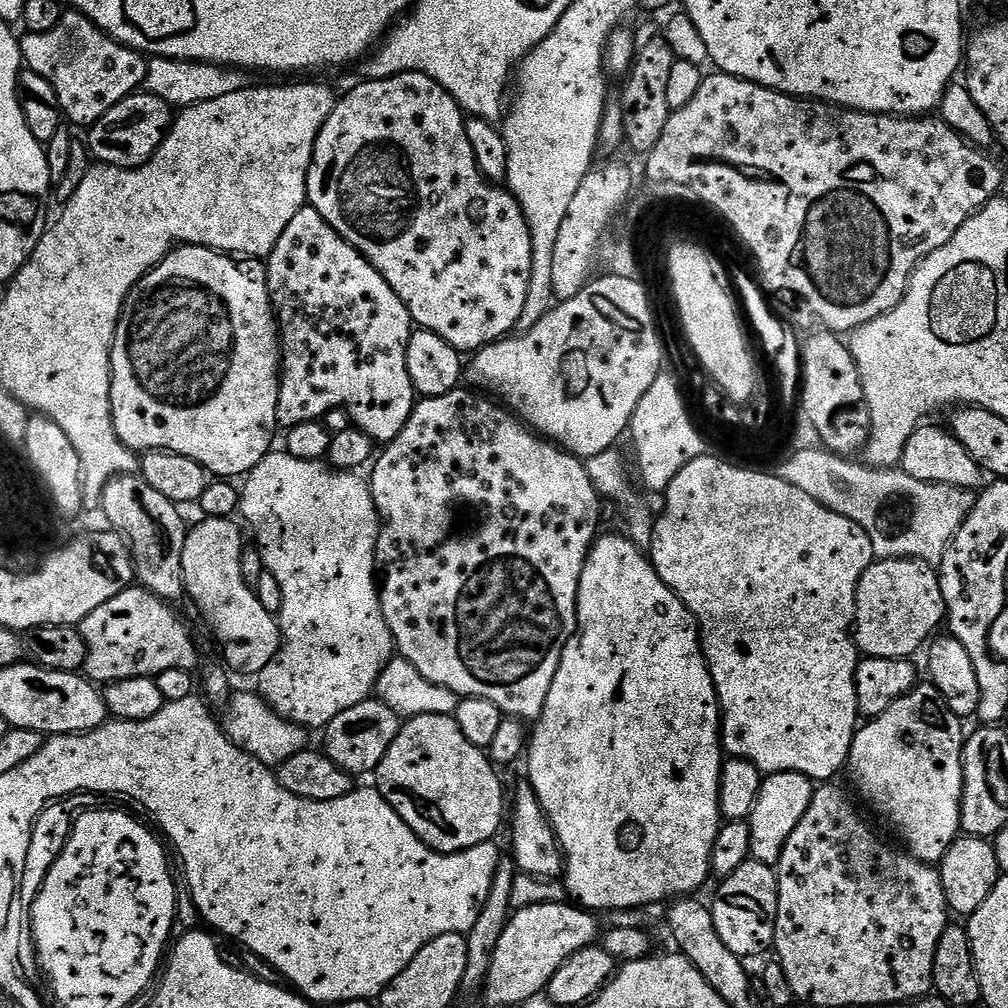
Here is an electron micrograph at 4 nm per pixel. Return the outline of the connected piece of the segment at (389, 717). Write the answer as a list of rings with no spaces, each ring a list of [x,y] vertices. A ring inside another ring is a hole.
[[[369,698],[358,702],[358,706],[350,706],[350,710],[342,710],[338,718],[334,718],[328,727],[323,729],[323,751],[338,766],[353,774],[359,772],[375,773],[382,762],[386,750],[394,742],[402,727],[401,717],[396,715],[390,706],[386,706],[378,698]]]

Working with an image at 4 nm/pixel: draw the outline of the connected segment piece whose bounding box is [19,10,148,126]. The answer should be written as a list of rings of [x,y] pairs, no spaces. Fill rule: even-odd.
[[[75,10],[65,11],[54,30],[28,32],[19,41],[27,71],[42,74],[54,86],[63,119],[69,125],[90,126],[122,98],[137,91],[148,73],[148,60],[141,53],[112,39],[93,20]]]

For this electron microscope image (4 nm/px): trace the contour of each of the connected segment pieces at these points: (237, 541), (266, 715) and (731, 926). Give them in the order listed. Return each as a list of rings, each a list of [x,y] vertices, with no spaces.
[[[205,517],[204,520],[198,524],[193,525],[185,535],[183,544],[183,556],[182,556],[182,568],[183,568],[183,580],[184,588],[187,597],[196,604],[199,612],[204,616],[205,620],[210,624],[219,640],[228,644],[225,646],[225,665],[233,672],[240,674],[252,674],[252,676],[259,675],[262,669],[265,668],[276,656],[278,649],[280,649],[282,643],[282,637],[280,635],[279,621],[275,618],[273,613],[266,610],[261,604],[261,600],[256,596],[253,587],[249,585],[244,578],[242,578],[241,570],[241,554],[244,551],[246,544],[242,542],[242,534],[239,528],[234,524],[236,523],[233,519],[214,519],[212,517]]]
[[[237,691],[223,709],[224,735],[234,741],[243,752],[248,752],[269,766],[279,766],[294,754],[305,751],[309,733],[291,720],[285,720],[264,700],[263,695]]]
[[[750,858],[745,864],[738,866],[734,874],[723,877],[719,884],[716,897],[710,900],[718,938],[722,938],[722,942],[726,942],[726,946],[730,946],[730,950],[734,950],[734,954],[741,958],[756,956],[767,948],[769,951],[776,938],[776,915],[780,897],[777,869]]]

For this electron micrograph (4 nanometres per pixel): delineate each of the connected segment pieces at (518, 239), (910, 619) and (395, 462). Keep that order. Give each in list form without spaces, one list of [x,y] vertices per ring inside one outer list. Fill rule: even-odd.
[[[403,72],[381,80],[365,79],[363,83],[354,85],[345,96],[341,95],[337,99],[330,118],[326,118],[318,134],[308,171],[308,204],[318,210],[322,219],[346,243],[353,244],[375,266],[378,274],[382,274],[382,278],[386,278],[390,290],[402,298],[413,321],[423,331],[438,334],[461,354],[471,354],[496,340],[505,339],[519,325],[522,306],[526,306],[526,290],[530,290],[530,226],[526,226],[526,218],[518,202],[507,187],[485,180],[484,175],[476,169],[474,150],[470,150],[470,142],[466,138],[462,109],[446,89],[434,82],[434,78],[421,72]]]
[[[877,559],[858,582],[854,639],[865,657],[895,660],[915,657],[915,652],[933,639],[935,628],[939,624],[941,627],[945,620],[940,578],[937,569],[927,560]]]
[[[457,390],[455,392],[447,392],[441,396],[429,396],[421,399],[416,407],[413,408],[412,417],[408,419],[403,430],[395,438],[387,441],[385,448],[388,449],[380,457],[377,455],[374,463],[371,465],[371,468],[373,468],[372,476],[370,475],[370,487],[372,489],[372,497],[376,503],[376,513],[380,516],[380,537],[376,543],[376,571],[378,573],[380,605],[382,606],[382,614],[386,618],[386,626],[390,626],[390,634],[396,643],[396,652],[399,653],[403,660],[410,662],[410,666],[414,666],[418,670],[418,674],[422,674],[422,678],[426,678],[438,686],[446,686],[446,690],[455,692],[457,697],[460,698],[467,698],[469,696],[486,698],[486,702],[494,702],[494,706],[498,706],[504,716],[514,716],[518,720],[535,722],[540,719],[542,710],[546,706],[546,698],[550,694],[550,686],[554,682],[554,674],[560,665],[564,647],[568,645],[568,640],[576,632],[578,586],[582,578],[584,563],[588,561],[588,552],[598,539],[596,527],[600,524],[602,497],[597,492],[596,487],[590,482],[588,469],[583,459],[573,456],[572,453],[566,452],[563,448],[549,442],[547,439],[541,438],[535,431],[529,430],[507,407],[501,406],[499,403],[485,398],[475,391],[467,391]]]

